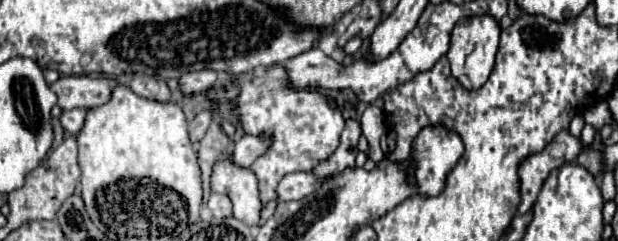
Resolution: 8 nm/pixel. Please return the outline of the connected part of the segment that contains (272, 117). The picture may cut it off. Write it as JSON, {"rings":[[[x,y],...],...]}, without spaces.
{"rings":[[[282,65],[268,67],[262,75],[240,75],[240,95],[236,99],[236,113],[240,115],[246,133],[258,135],[268,133],[274,137],[272,147],[252,163],[252,171],[258,177],[260,201],[268,205],[276,201],[276,185],[280,179],[294,171],[310,171],[318,161],[330,157],[344,129],[344,119],[340,109],[332,109],[326,97],[318,91],[294,91],[286,85],[286,69]]]}

